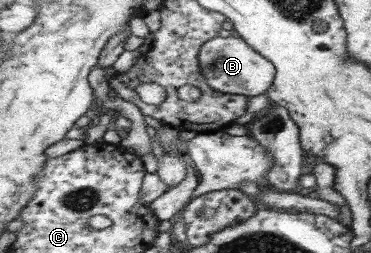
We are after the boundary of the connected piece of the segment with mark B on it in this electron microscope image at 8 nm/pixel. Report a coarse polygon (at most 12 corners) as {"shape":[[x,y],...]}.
{"shape":[[243,37],[203,44],[199,64],[217,91],[267,95],[276,66]]}

